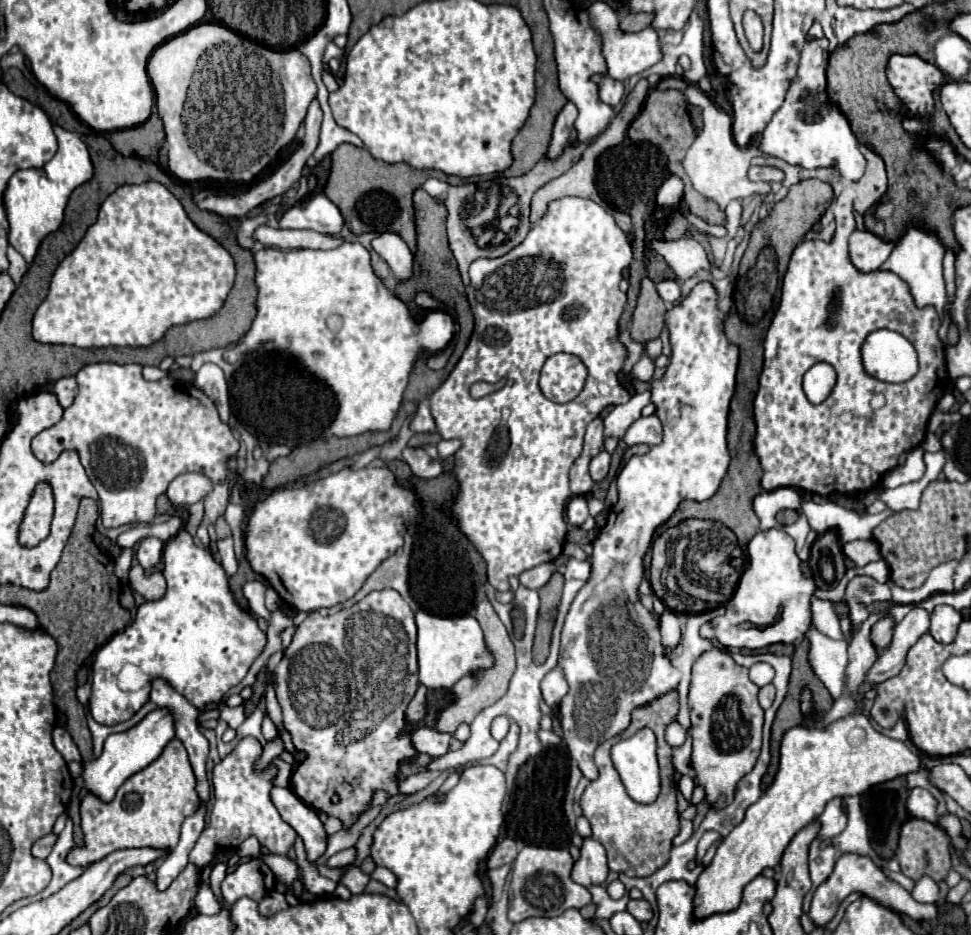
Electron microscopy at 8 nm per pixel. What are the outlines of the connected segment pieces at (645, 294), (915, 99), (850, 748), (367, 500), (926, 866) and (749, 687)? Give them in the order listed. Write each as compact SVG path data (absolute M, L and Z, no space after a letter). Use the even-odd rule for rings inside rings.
M650 278L642 280L642 288L638 294L638 306L634 310L634 318L632 318L632 336L638 342L648 342L652 338L658 338L662 328L664 328L664 314L666 314L666 304L662 302L662 298L656 292L656 286Z
M894 54L890 56L888 60L888 68L886 68L886 76L894 88L894 92L898 94L898 98L902 100L904 108L910 110L912 116L906 116L904 118L904 128L908 132L918 132L926 126L924 120L916 118L918 114L920 116L930 116L932 114L932 106L934 106L934 98L932 98L932 92L934 88L938 88L940 84L944 84L944 74L934 66L934 64L928 64L924 62L922 58L918 56L902 56L902 54Z
M850 714L846 718L840 718L824 728L818 726L794 726L790 728L790 732L784 734L782 740L782 748L780 748L780 766L778 766L778 774L772 782L772 786L760 796L760 800L756 804L752 804L744 816L744 820L720 842L716 856L712 858L712 862L702 870L702 874L698 876L694 888L694 918L708 918L712 914L724 914L724 912L732 912L738 908L740 900L742 900L742 890L744 886L754 880L764 868L774 868L780 864L780 858L786 850L786 846L790 844L790 840L810 822L814 822L824 806L832 800L832 798L844 798L844 796L854 796L854 794L864 794L870 786L876 786L880 782L892 780L896 776L906 776L914 770L920 768L920 760L918 756L914 756L904 742L892 740L884 734L878 734L868 716L866 714Z
M368 466L368 468L360 468L360 470L354 470L354 468L342 468L340 472L334 472L322 480L318 480L311 485L306 485L298 488L282 487L278 490L272 490L268 492L268 496L256 500L250 516L248 516L248 522L246 522L246 532L244 532L244 546L246 546L246 560L250 562L252 570L262 574L264 578L268 578L268 582L272 584L272 588L280 594L280 598L284 602L288 602L290 606L298 608L298 610L318 610L318 608L330 608L334 604L340 604L340 602L346 602L350 600L360 588L362 584L366 582L366 578L386 560L390 558L398 548L402 548L404 544L403 533L406 531L406 526L418 523L421 519L421 511L419 509L419 501L416 500L416 494L412 490L406 490L402 486L396 484L396 476L392 474L392 470L388 468L374 468L374 466Z
M912 818L900 830L900 844L896 850L896 858L900 862L902 874L906 874L908 878L920 880L922 876L930 876L936 882L942 882L942 880L946 880L950 864L952 864L950 838L940 826L926 822L926 820L920 820L920 818Z
M720 648L704 652L694 668L690 682L690 718L692 718L692 770L696 772L696 782L706 792L706 804L714 810L722 810L728 806L736 794L736 784L744 774L752 770L762 746L762 726L764 726L764 710L758 704L758 686L750 682L748 668L734 664L734 660Z

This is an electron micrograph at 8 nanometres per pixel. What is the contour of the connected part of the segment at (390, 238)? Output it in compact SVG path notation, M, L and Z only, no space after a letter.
M392 232L380 234L378 238L372 240L372 248L388 262L396 280L404 282L404 280L410 280L414 276L412 252L398 234L392 234Z

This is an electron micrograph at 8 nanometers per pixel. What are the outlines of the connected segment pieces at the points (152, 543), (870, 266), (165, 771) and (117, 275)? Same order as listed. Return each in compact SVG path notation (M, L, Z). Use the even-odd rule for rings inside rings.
M144 538L136 550L136 560L144 568L156 568L160 564L164 542L158 538Z
M854 230L850 236L850 242L848 242L850 262L860 272L878 270L886 262L886 258L890 256L892 250L894 250L892 242L884 242L868 230L864 230L864 232Z
M174 738L168 742L164 754L160 754L156 762L136 772L120 786L116 798L110 804L86 794L80 804L86 844L84 848L74 848L68 854L68 862L74 866L88 866L124 848L154 848L170 854L178 844L184 818L192 816L200 804L202 800L196 792L196 776L186 748L178 738Z
M158 182L120 186L104 200L98 220L54 272L50 292L34 314L34 340L84 349L147 347L172 326L214 316L222 308L234 276L234 260L228 250L194 226L180 200L166 186Z

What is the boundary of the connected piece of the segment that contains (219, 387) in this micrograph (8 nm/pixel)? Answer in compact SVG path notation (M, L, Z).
M204 364L198 372L196 372L196 382L194 386L198 390L202 390L218 408L220 418L224 422L228 422L230 418L230 400L228 400L228 386L226 386L226 378L220 366L216 364Z

